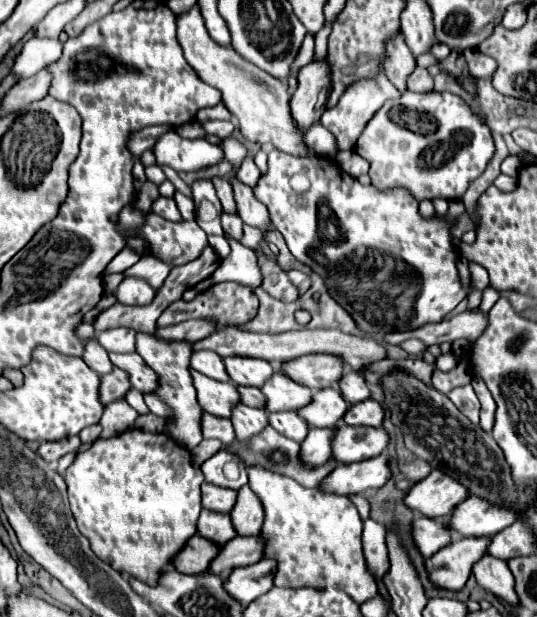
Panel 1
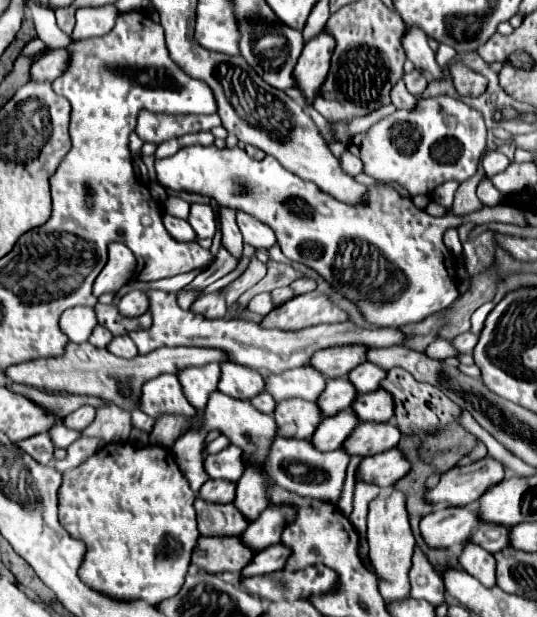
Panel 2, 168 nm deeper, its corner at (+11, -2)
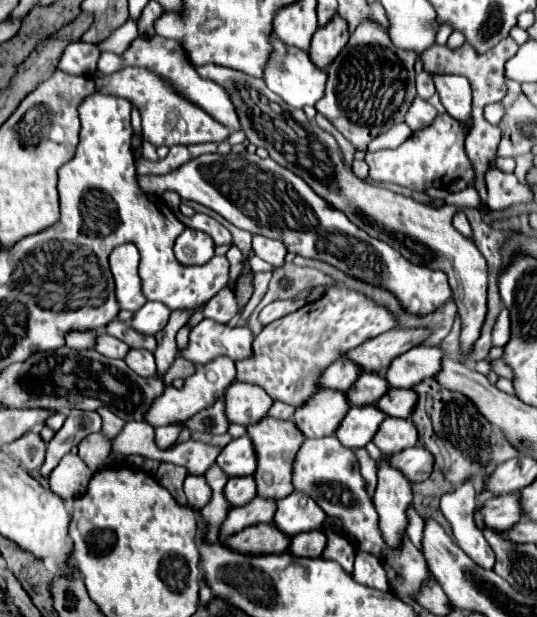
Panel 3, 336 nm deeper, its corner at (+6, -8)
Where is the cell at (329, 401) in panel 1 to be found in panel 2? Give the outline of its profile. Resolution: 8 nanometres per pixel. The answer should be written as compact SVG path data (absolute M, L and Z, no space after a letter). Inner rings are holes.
M345 378L327 380L325 390L317 398L317 406L319 406L321 414L327 418L327 416L333 416L333 414L349 408L355 396L357 396L357 392L353 390L353 386L349 386L349 382L345 382Z

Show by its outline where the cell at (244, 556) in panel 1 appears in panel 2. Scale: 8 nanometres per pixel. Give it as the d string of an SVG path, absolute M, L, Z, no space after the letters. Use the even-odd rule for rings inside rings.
M267 508L257 520L249 522L239 538L243 546L257 554L281 540L281 526L285 526L285 512Z

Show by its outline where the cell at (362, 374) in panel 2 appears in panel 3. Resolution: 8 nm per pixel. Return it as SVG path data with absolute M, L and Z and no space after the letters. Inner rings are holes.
M418 346L394 358L386 378L392 388L414 388L424 378L432 378L442 370L446 352L440 346Z

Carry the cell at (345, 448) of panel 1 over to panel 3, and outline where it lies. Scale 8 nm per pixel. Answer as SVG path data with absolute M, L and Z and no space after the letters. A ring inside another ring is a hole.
M388 416L372 440L382 454L396 454L404 448L418 444L418 430L408 418L392 418Z

